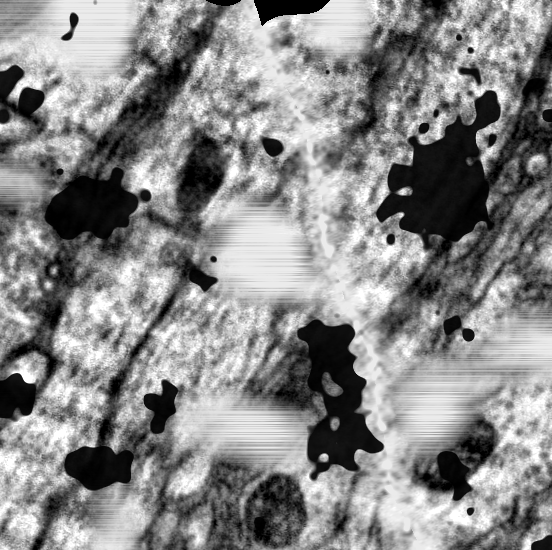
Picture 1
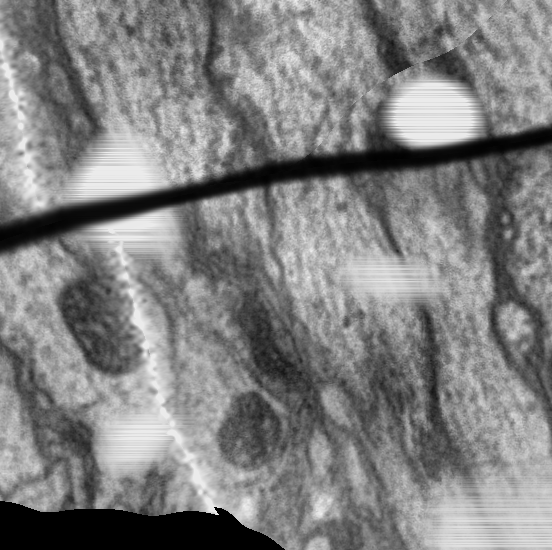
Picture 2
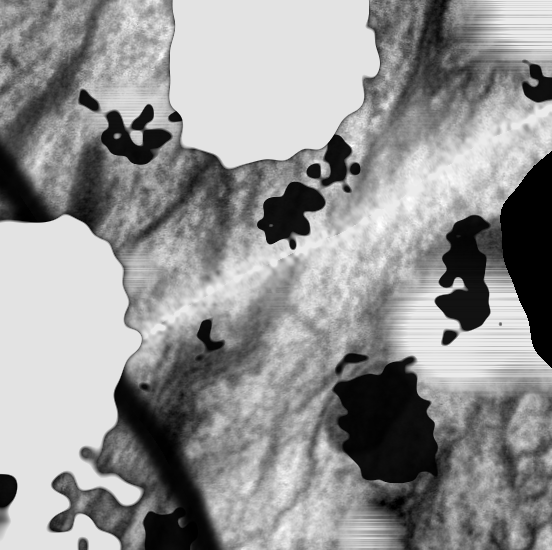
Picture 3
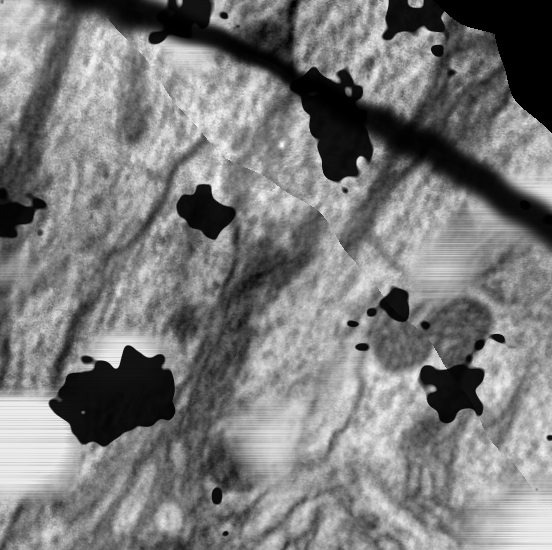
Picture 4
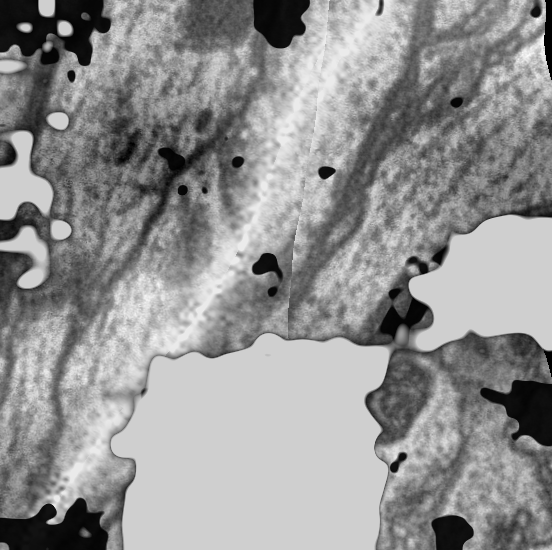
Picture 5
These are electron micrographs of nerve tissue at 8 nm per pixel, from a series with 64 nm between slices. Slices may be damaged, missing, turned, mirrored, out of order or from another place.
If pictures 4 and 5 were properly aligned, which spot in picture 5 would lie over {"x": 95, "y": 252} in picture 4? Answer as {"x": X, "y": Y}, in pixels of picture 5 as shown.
{"x": 91, "y": 264}

